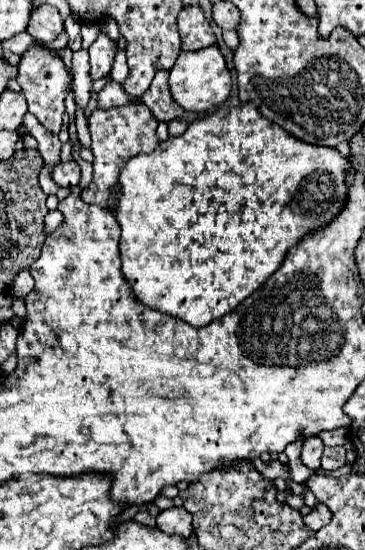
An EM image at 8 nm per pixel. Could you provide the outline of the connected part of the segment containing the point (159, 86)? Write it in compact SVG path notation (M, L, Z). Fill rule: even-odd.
M159 69L151 81L151 87L145 91L145 95L141 95L139 99L141 103L145 103L153 115L157 117L157 121L173 121L177 117L181 117L185 113L185 109L181 105L175 103L175 99L171 97L171 89L169 89L169 71L167 69Z

